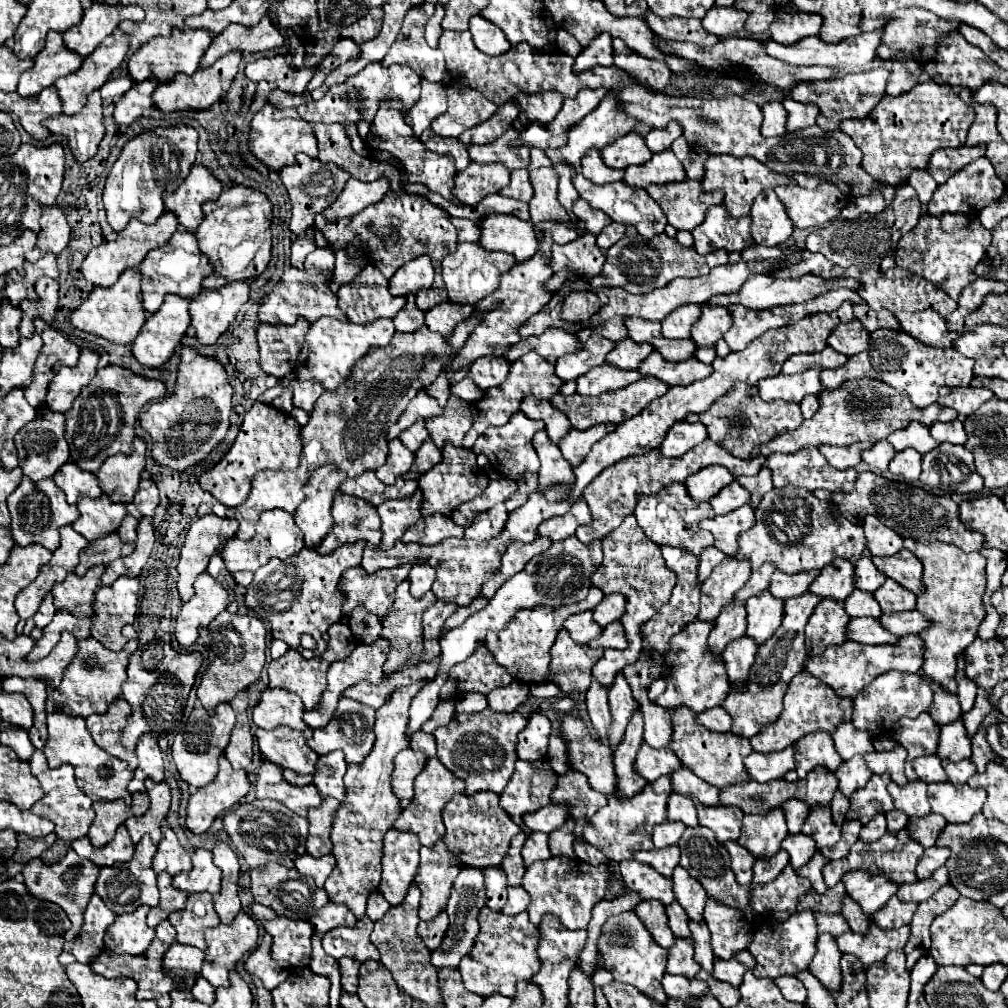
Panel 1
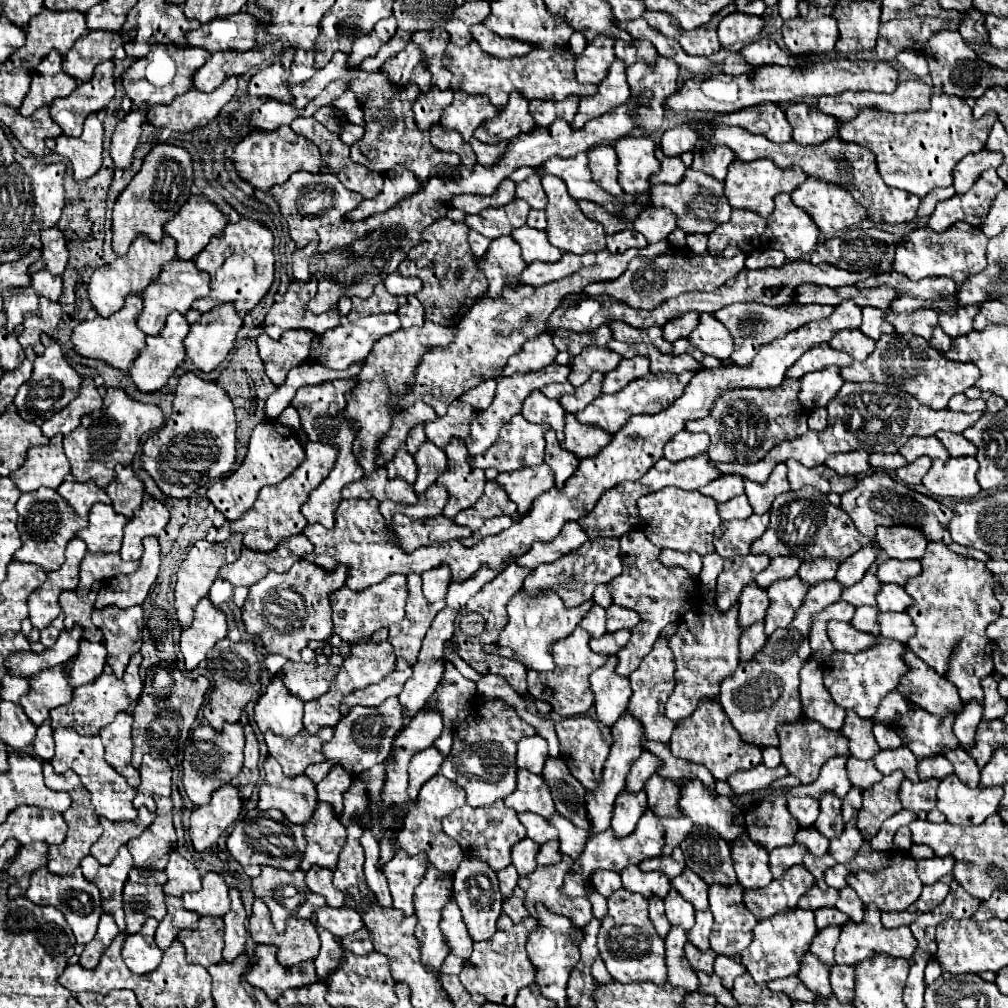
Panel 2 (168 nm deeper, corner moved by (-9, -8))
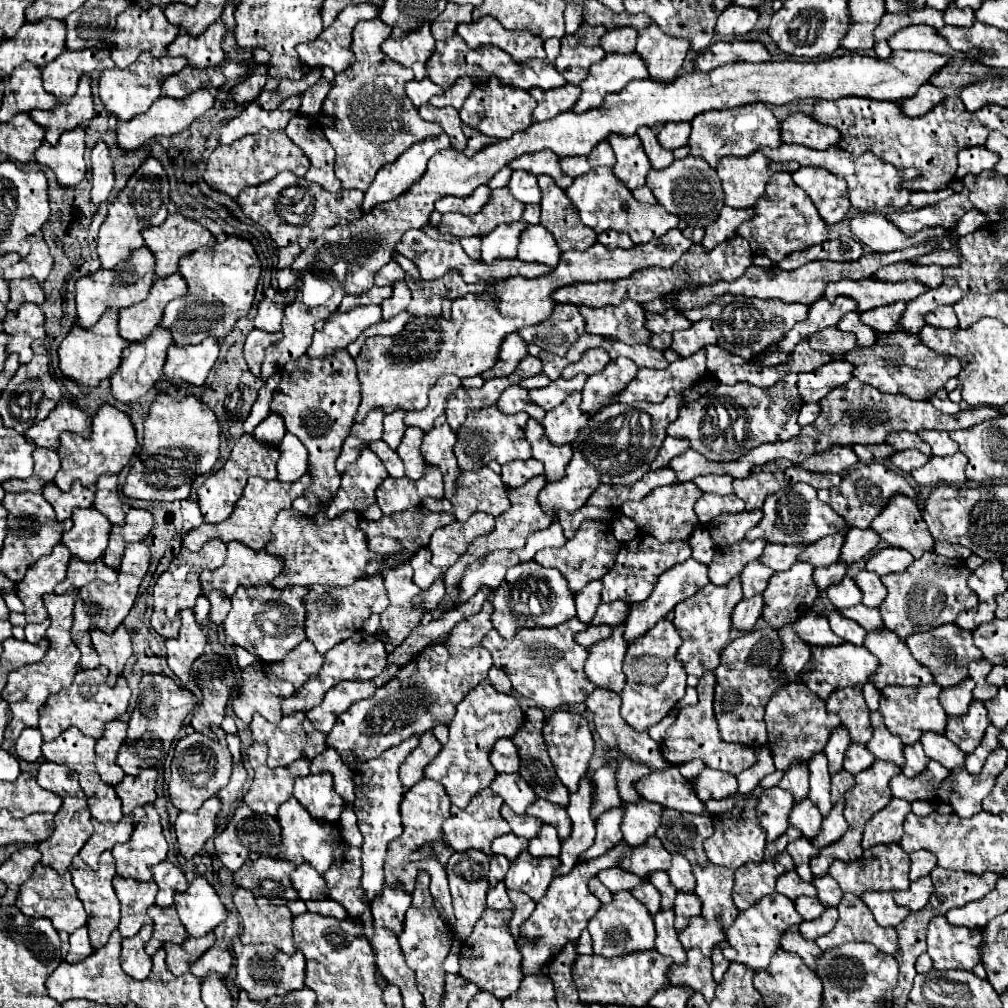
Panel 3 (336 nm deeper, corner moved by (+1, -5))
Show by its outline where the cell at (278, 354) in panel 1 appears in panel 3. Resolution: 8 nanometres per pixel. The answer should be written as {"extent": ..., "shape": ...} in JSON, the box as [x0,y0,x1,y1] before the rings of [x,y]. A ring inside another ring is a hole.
{"extent":[244,328,266,378],"shape":[[[254,328],[246,338],[244,358],[246,358],[250,372],[256,378],[260,378],[260,364],[262,364],[262,358],[264,358],[264,350],[266,350],[266,332]]]}

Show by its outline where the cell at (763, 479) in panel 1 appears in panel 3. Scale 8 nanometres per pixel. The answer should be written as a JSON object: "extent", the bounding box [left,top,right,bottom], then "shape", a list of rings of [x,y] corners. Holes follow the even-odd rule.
{"extent":[734,460,788,510],"shape":[[[788,460],[768,462],[752,468],[748,478],[734,480],[734,494],[746,502],[746,510],[762,508],[766,496],[776,494],[780,488],[788,486],[788,480],[784,478],[786,464]]]}

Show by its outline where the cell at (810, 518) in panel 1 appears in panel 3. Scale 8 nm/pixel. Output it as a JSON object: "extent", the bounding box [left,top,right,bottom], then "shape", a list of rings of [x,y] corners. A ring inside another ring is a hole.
{"extent":[746,484,844,544],"shape":[[[790,484],[782,488],[780,492],[768,496],[762,506],[764,518],[760,524],[756,524],[746,538],[756,540],[762,538],[766,542],[774,544],[812,544],[828,534],[836,534],[838,530],[844,528],[844,518],[836,514],[828,504],[820,502],[816,496],[816,490],[808,484]]]}

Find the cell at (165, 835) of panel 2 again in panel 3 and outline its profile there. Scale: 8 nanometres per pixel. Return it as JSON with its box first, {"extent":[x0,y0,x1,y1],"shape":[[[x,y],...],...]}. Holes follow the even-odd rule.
{"extent":[112,804,168,880],"shape":[[[146,804],[146,816],[136,824],[126,844],[116,844],[112,850],[116,860],[116,874],[134,880],[152,880],[150,868],[166,860],[168,844],[162,834],[158,812],[152,804]]]}

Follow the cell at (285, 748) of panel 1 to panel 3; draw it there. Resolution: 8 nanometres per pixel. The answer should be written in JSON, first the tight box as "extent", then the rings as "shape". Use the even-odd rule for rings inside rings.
{"extent":[250,712,326,768],"shape":[[[296,712],[296,716],[284,716],[284,720],[280,720],[280,724],[270,724],[260,714],[256,714],[252,724],[250,724],[250,732],[252,732],[256,742],[266,742],[268,744],[268,750],[270,750],[268,752],[268,766],[270,768],[288,766],[288,764],[292,764],[294,760],[300,760],[300,758],[312,760],[314,756],[318,756],[326,748],[326,734],[318,732],[304,718],[302,712]]]}

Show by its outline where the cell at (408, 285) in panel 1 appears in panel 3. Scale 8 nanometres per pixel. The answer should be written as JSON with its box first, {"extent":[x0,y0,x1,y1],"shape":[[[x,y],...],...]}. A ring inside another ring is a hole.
{"extent":[376,260,404,286],"shape":[[[390,260],[380,272],[376,272],[378,286],[392,286],[396,280],[402,280],[402,278],[404,278],[404,270],[394,260]]]}

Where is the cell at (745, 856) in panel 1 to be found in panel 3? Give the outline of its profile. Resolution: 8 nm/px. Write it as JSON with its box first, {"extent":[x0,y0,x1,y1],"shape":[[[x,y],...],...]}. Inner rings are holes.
{"extent":[704,786,766,870],"shape":[[[758,786],[748,796],[738,800],[732,810],[716,814],[716,818],[714,818],[714,834],[704,842],[706,856],[708,856],[708,860],[712,864],[736,870],[746,862],[760,862],[764,858],[766,832],[764,832],[764,828],[760,828],[760,822],[756,820],[756,804],[760,802],[762,794],[764,794],[764,788]]]}

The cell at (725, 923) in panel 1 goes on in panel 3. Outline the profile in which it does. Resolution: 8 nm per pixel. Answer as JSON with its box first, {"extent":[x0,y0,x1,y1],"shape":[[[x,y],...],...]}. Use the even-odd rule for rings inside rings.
{"extent":[692,864,738,928],"shape":[[[708,864],[708,868],[692,866],[692,872],[696,876],[694,892],[702,900],[702,916],[706,920],[718,918],[724,922],[724,928],[728,928],[738,912],[732,902],[734,872],[714,864]]]}

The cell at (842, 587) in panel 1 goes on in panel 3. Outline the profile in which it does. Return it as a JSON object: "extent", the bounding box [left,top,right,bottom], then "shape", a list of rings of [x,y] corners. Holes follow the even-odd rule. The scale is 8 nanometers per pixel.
{"extent":[840,528,880,564],"shape":[[[850,528],[846,534],[846,542],[842,546],[840,560],[854,564],[854,562],[862,560],[868,552],[872,552],[878,544],[880,544],[880,536],[876,536],[876,532],[872,528],[866,528],[866,530]]]}

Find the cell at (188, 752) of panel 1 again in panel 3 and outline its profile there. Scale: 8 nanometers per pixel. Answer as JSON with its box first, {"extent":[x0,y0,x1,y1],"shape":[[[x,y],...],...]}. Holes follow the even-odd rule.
{"extent":[168,732,232,812],"shape":[[[198,732],[186,734],[176,742],[172,758],[172,776],[168,782],[170,802],[180,812],[196,812],[204,800],[218,794],[224,788],[232,774],[232,756],[222,738],[210,738]]]}

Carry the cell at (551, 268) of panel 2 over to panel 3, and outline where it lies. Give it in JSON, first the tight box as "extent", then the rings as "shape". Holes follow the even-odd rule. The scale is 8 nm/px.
{"extent":[396,230,550,284],"shape":[[[408,230],[400,244],[396,244],[396,254],[400,256],[406,256],[408,260],[412,260],[416,266],[418,266],[418,272],[420,272],[420,278],[422,280],[436,280],[440,276],[444,276],[446,272],[450,270],[458,270],[462,274],[462,278],[468,282],[468,284],[476,284],[480,280],[506,280],[506,278],[512,278],[512,276],[524,276],[524,278],[538,278],[538,276],[544,276],[550,272],[548,266],[544,264],[536,264],[536,262],[522,262],[518,258],[512,258],[512,260],[494,260],[492,264],[484,264],[482,260],[474,260],[470,258],[458,240],[432,240],[430,236],[426,236],[422,230]]]}

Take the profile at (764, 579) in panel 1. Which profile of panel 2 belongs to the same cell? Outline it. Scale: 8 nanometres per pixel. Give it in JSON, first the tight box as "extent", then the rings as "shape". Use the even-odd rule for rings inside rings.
{"extent":[756,557,800,589],"shape":[[[776,557],[774,561],[770,561],[770,565],[756,577],[758,587],[766,589],[770,587],[770,583],[778,581],[778,579],[790,579],[796,575],[800,567],[800,559],[794,557]]]}

